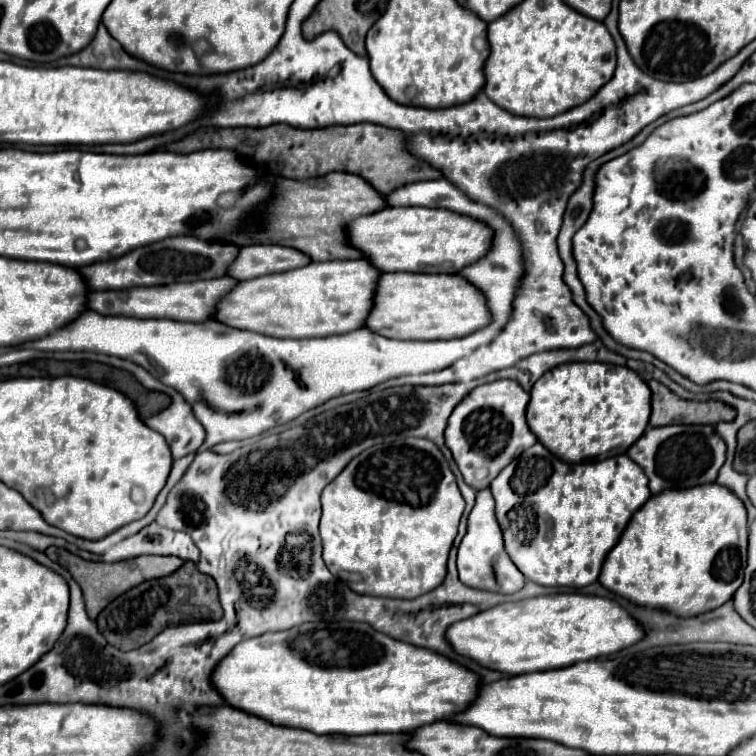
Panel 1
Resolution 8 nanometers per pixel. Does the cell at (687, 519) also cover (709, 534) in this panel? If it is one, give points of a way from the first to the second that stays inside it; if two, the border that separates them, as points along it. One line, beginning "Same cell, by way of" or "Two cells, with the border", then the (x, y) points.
Same cell, by way of (697, 527)

